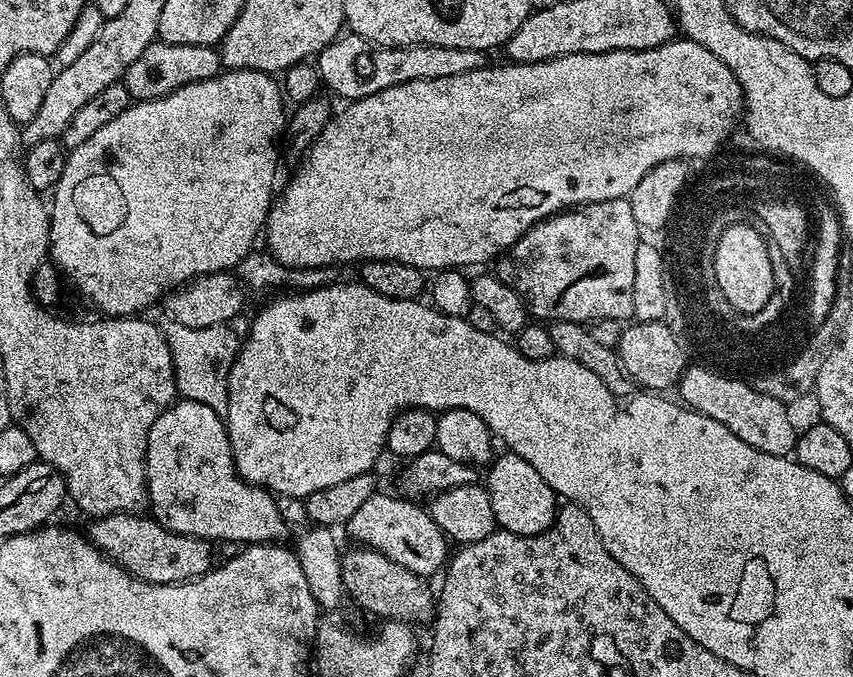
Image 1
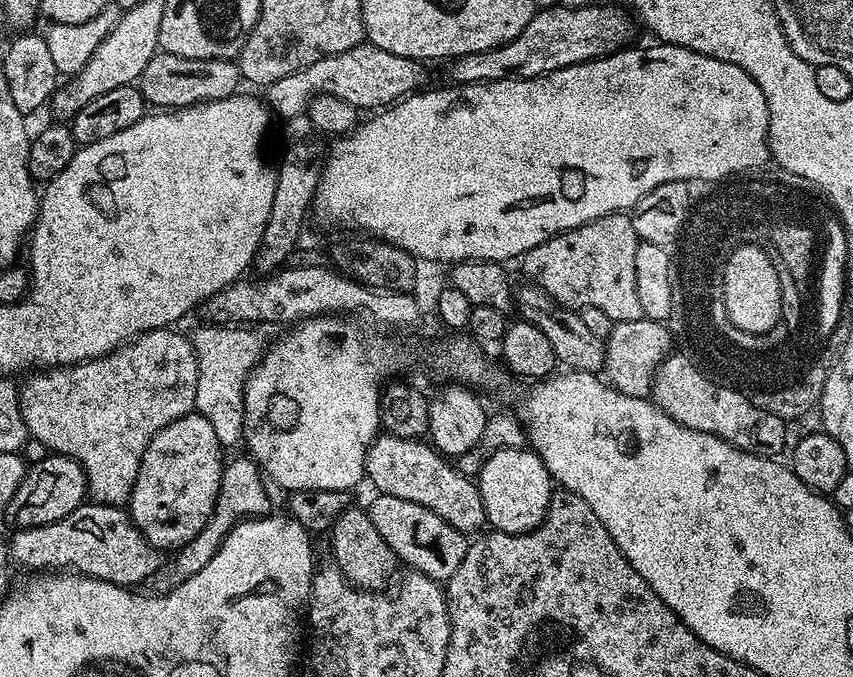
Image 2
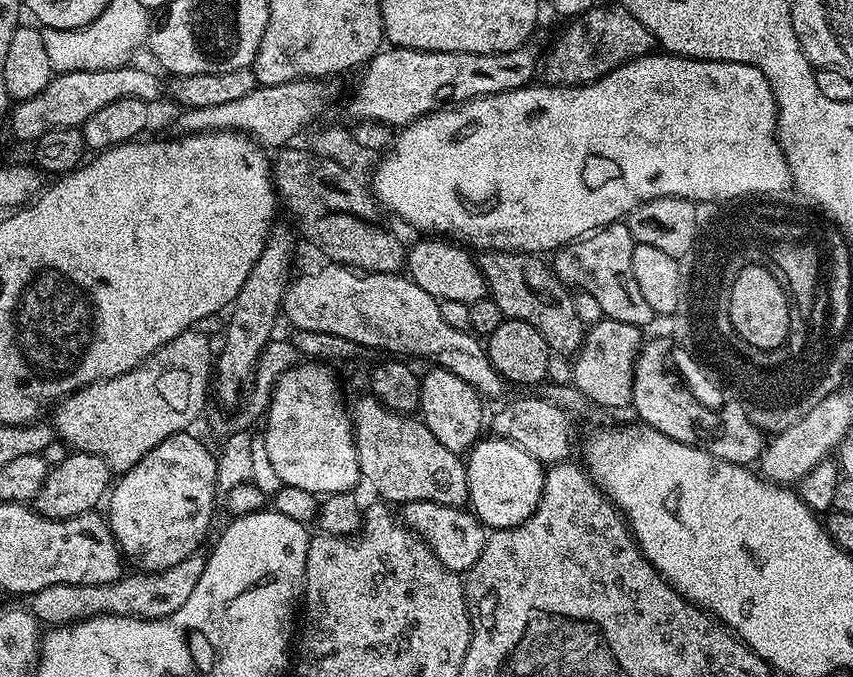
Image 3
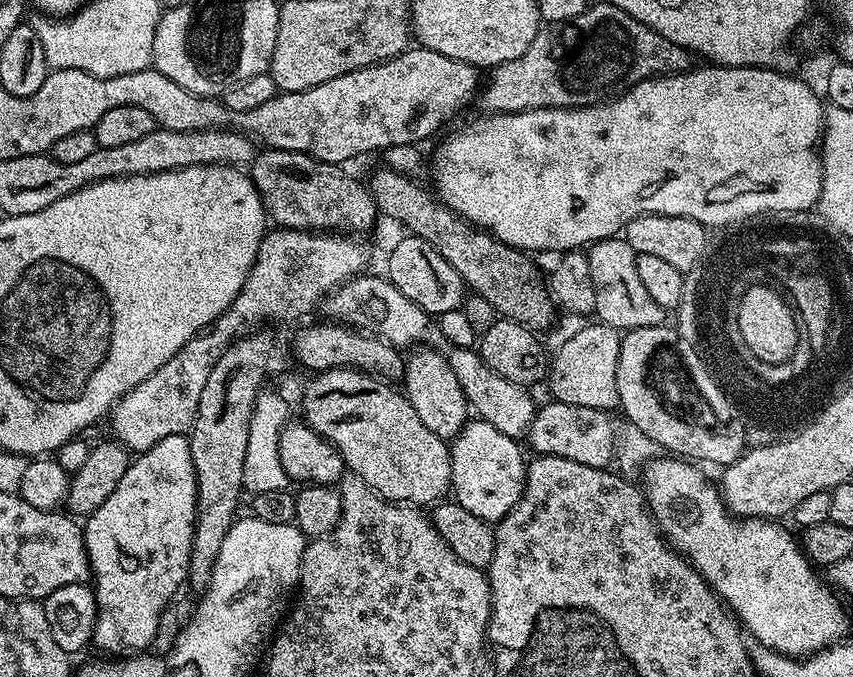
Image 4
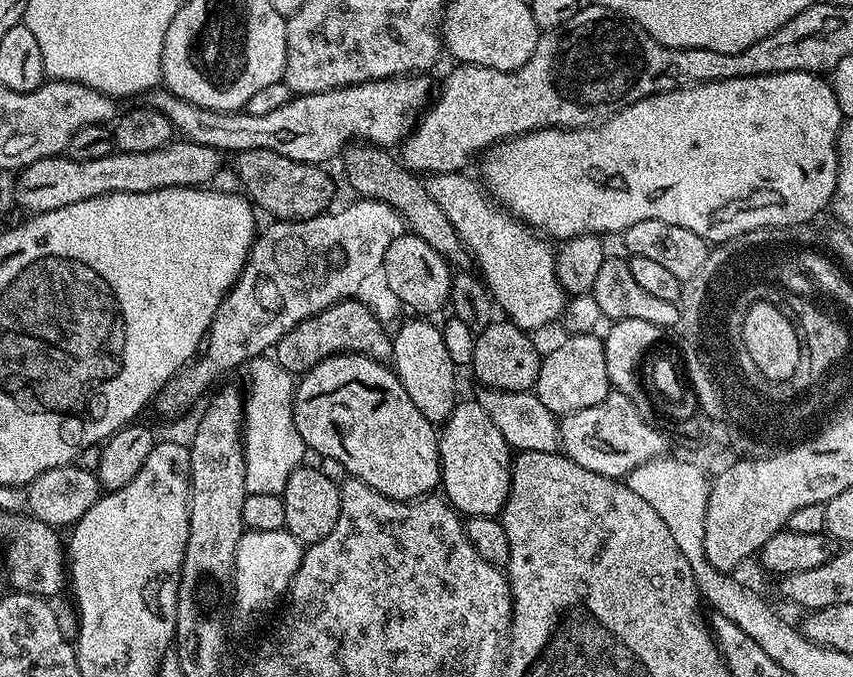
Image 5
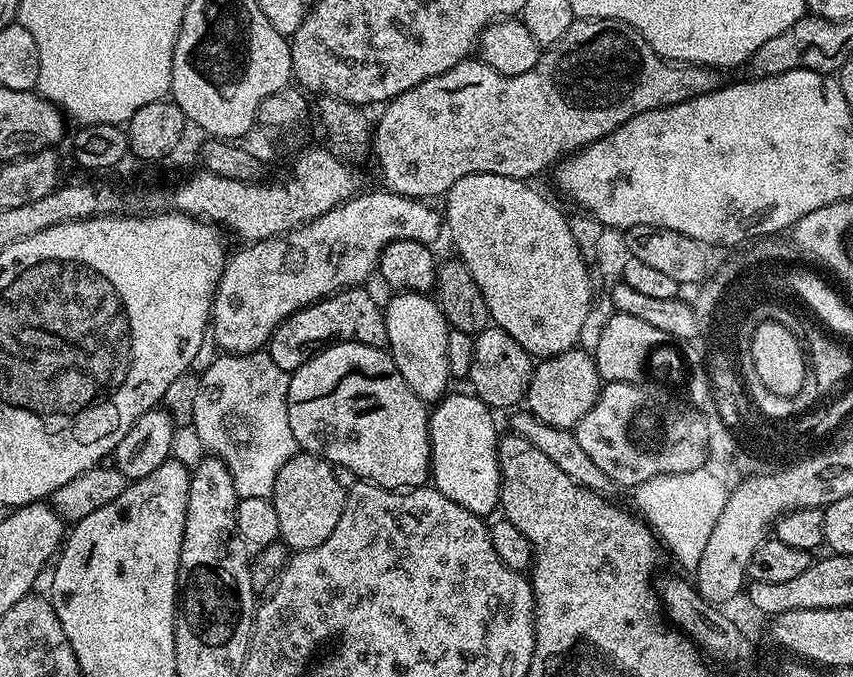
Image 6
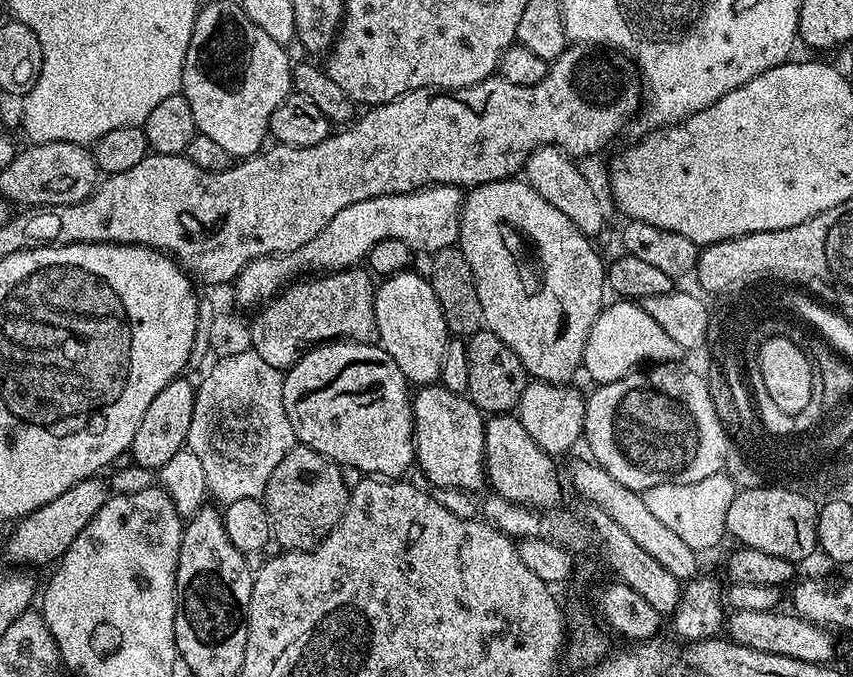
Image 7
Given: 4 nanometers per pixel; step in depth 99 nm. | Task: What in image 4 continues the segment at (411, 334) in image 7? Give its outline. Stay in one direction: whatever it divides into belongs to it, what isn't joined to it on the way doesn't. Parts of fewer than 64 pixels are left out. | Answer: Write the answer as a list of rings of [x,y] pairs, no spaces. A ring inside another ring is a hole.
[[[427,346],[413,351],[407,357],[404,366],[402,391],[407,396],[410,406],[418,410],[422,426],[428,427],[445,442],[455,440],[470,419],[468,399],[466,394],[462,394],[462,386],[458,386],[458,377],[454,375],[454,370],[450,370],[450,362],[443,351]]]

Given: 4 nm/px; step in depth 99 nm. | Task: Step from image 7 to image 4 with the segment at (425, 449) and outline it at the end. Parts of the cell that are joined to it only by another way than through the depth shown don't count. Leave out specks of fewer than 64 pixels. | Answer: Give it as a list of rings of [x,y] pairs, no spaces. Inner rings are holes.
[[[479,418],[469,419],[464,429],[457,434],[455,440],[451,441],[452,486],[450,492],[455,503],[470,510],[470,514],[474,514],[474,518],[498,522],[514,507],[518,498],[522,498],[526,475],[526,456],[520,453],[520,448],[516,444],[519,443],[513,437],[502,434],[502,430],[490,426],[490,422]]]

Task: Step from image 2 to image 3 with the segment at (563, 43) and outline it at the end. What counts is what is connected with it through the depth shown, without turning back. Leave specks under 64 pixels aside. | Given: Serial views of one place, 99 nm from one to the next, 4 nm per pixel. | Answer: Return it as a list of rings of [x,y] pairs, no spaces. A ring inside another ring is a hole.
[[[388,46],[377,52],[359,73],[360,81],[348,104],[348,112],[353,121],[372,121],[399,130],[440,108],[464,104],[479,96],[529,87],[535,72],[537,75],[538,60],[536,64],[536,52],[532,46],[498,54],[423,52]]]

